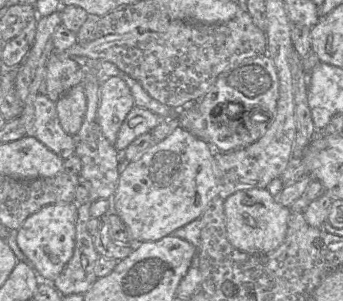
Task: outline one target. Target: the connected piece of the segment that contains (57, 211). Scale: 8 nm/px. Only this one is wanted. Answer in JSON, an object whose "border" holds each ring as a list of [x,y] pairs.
{"border":[[[75,202],[46,205],[30,215],[16,233],[18,247],[45,282],[53,283],[73,255],[77,208]]]}

